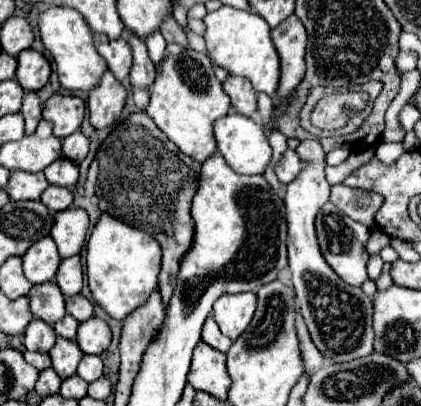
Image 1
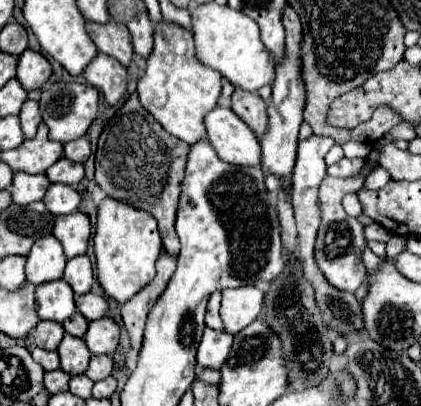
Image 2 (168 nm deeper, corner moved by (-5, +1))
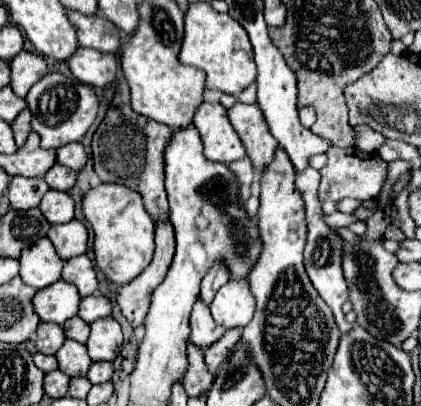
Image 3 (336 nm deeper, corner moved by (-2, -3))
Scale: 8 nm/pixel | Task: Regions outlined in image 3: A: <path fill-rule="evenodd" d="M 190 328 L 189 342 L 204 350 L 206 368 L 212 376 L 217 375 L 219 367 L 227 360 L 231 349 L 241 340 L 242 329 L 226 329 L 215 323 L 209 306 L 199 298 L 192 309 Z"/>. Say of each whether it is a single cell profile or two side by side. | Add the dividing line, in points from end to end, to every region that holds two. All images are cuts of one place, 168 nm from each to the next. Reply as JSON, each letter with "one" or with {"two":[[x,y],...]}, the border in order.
{"A":{"two":[[227,329],[219,339],[204,350]]}}

